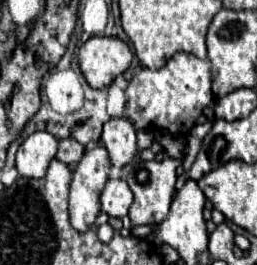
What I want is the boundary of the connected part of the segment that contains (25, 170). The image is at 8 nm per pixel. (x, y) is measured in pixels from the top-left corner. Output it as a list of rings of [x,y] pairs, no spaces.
[[[47,131],[31,133],[17,151],[19,177],[41,179],[57,153],[57,139]]]

